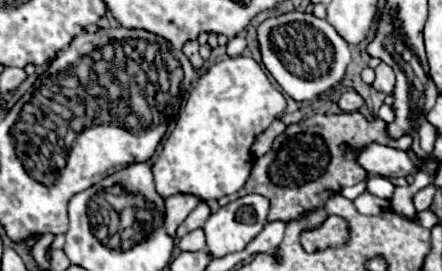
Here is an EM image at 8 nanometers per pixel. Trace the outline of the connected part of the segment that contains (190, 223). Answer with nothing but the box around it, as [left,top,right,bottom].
[176,203,210,237]

